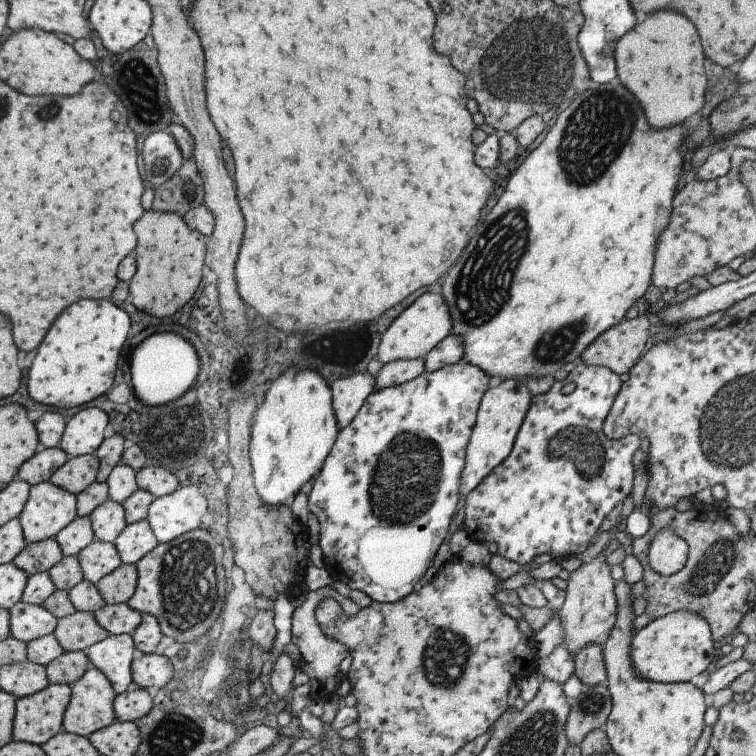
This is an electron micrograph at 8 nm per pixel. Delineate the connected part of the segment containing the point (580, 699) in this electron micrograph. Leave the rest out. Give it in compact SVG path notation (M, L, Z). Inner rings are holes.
M604 684L583 686L581 693L569 703L569 713L565 720L565 740L567 746L579 746L591 730L604 730L611 710L611 700Z

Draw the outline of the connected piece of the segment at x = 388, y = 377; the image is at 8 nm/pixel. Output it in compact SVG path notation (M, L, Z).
M423 359L421 360L395 360L381 366L375 376L375 386L373 390L381 390L391 386L399 386L417 378L424 373Z

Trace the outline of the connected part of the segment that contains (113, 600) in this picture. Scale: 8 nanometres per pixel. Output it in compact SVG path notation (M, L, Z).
M121 564L95 583L105 605L127 603L135 592L137 568L134 564Z

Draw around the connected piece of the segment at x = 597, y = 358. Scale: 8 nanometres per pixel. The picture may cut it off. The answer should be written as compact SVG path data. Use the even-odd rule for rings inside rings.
M635 316L633 320L623 320L607 328L603 334L599 334L593 342L587 345L579 358L586 366L601 366L611 370L617 376L629 373L629 370L639 360L639 354L645 350L645 343L649 337L649 332L653 328L651 317Z

